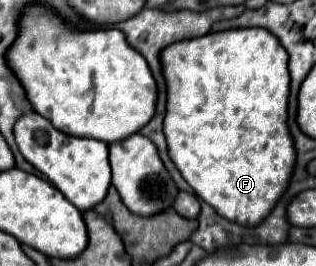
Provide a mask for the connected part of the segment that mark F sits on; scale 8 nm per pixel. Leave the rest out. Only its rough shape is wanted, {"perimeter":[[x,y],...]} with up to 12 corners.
{"perimeter":[[267,29],[169,45],[171,161],[257,225],[287,189],[285,49]]}

